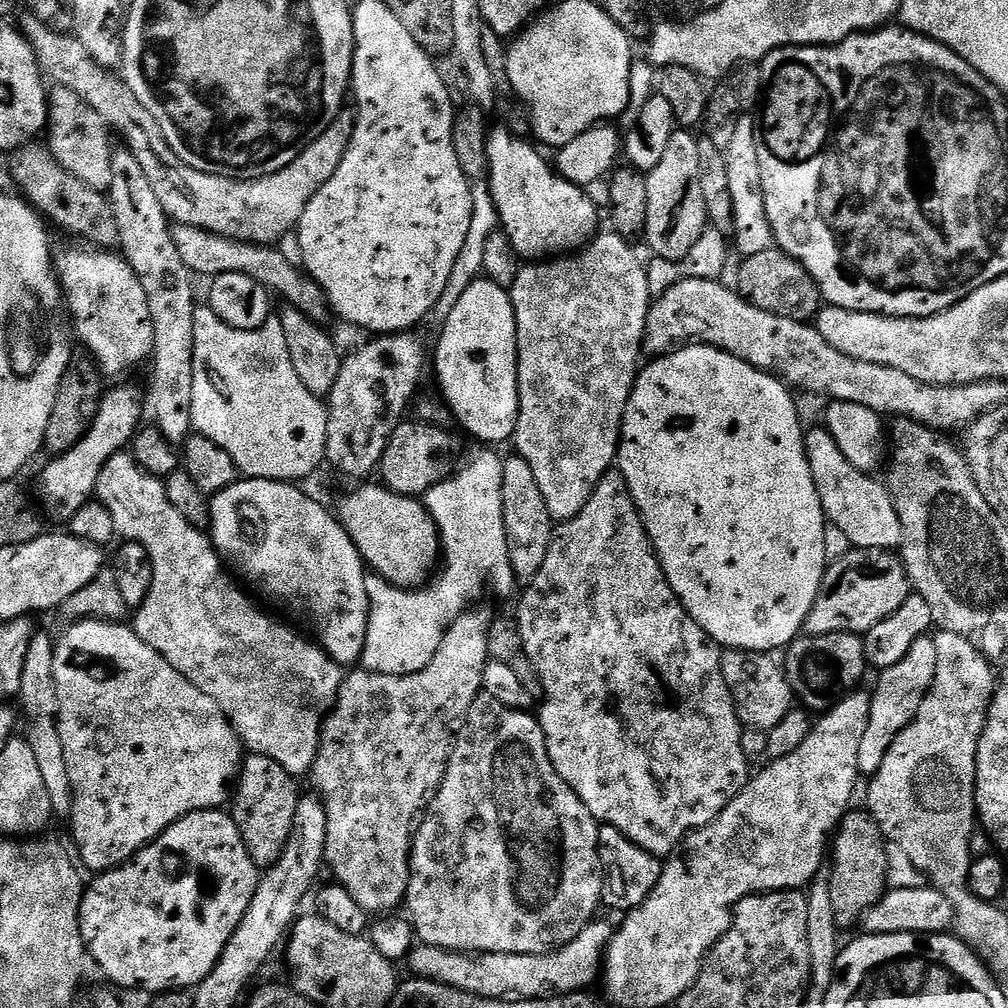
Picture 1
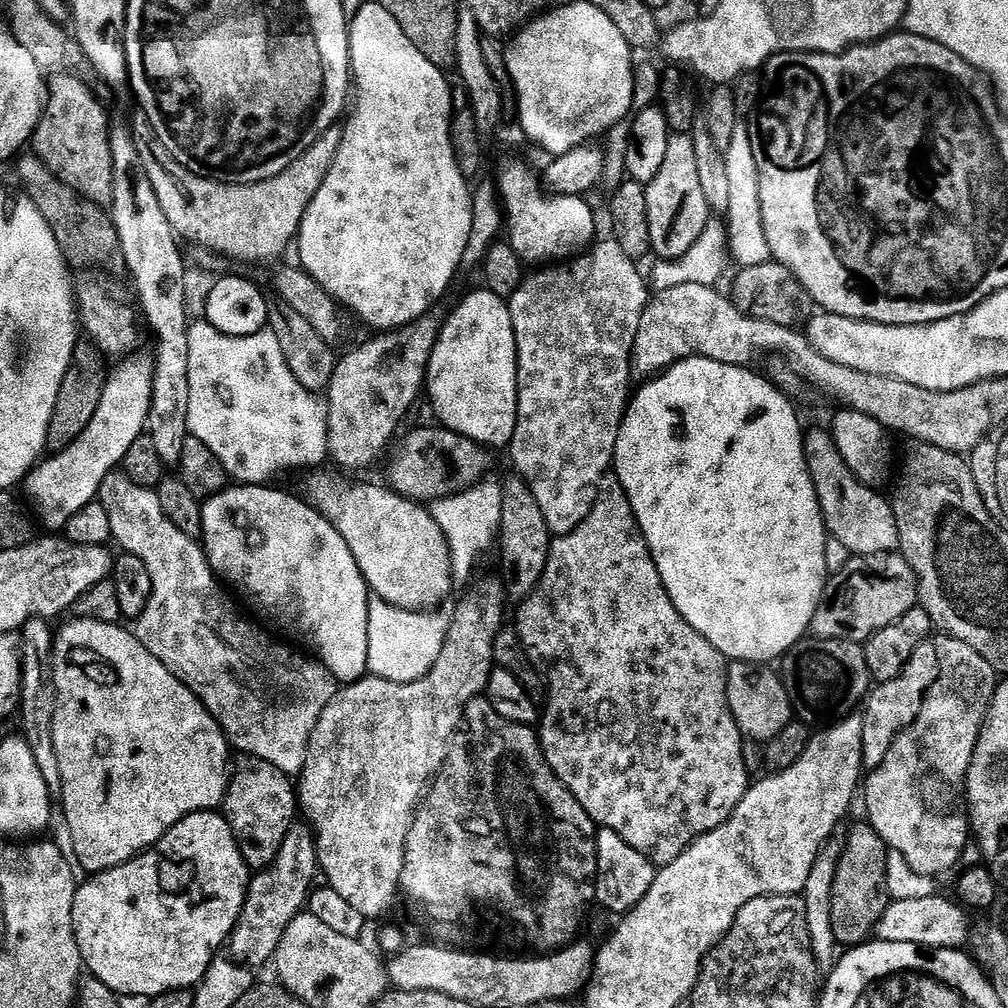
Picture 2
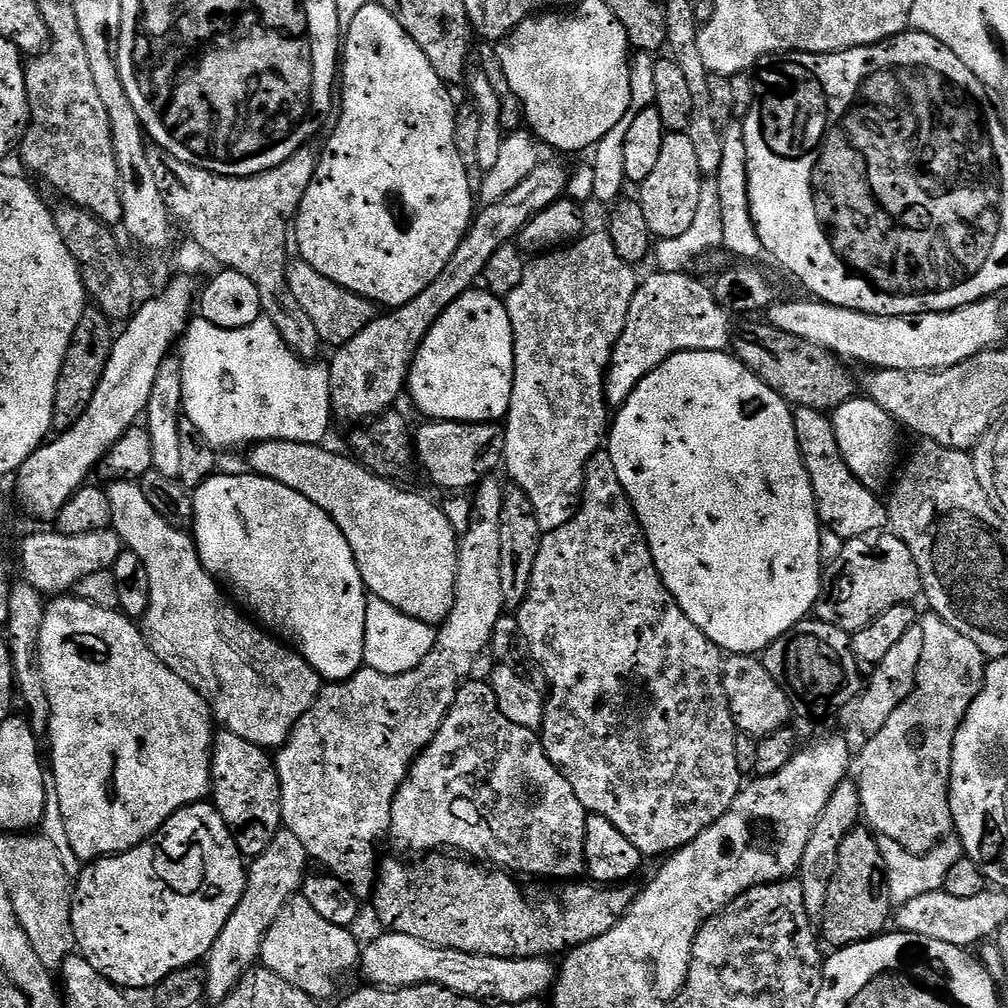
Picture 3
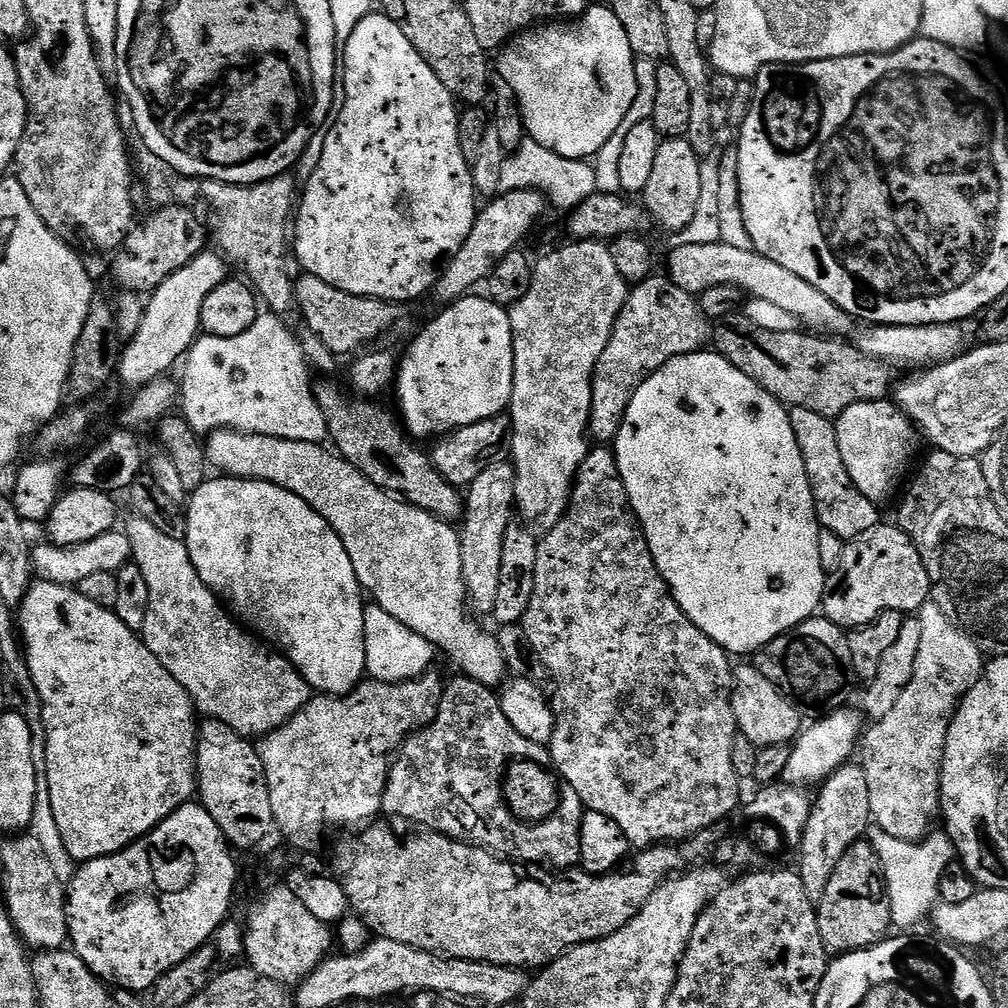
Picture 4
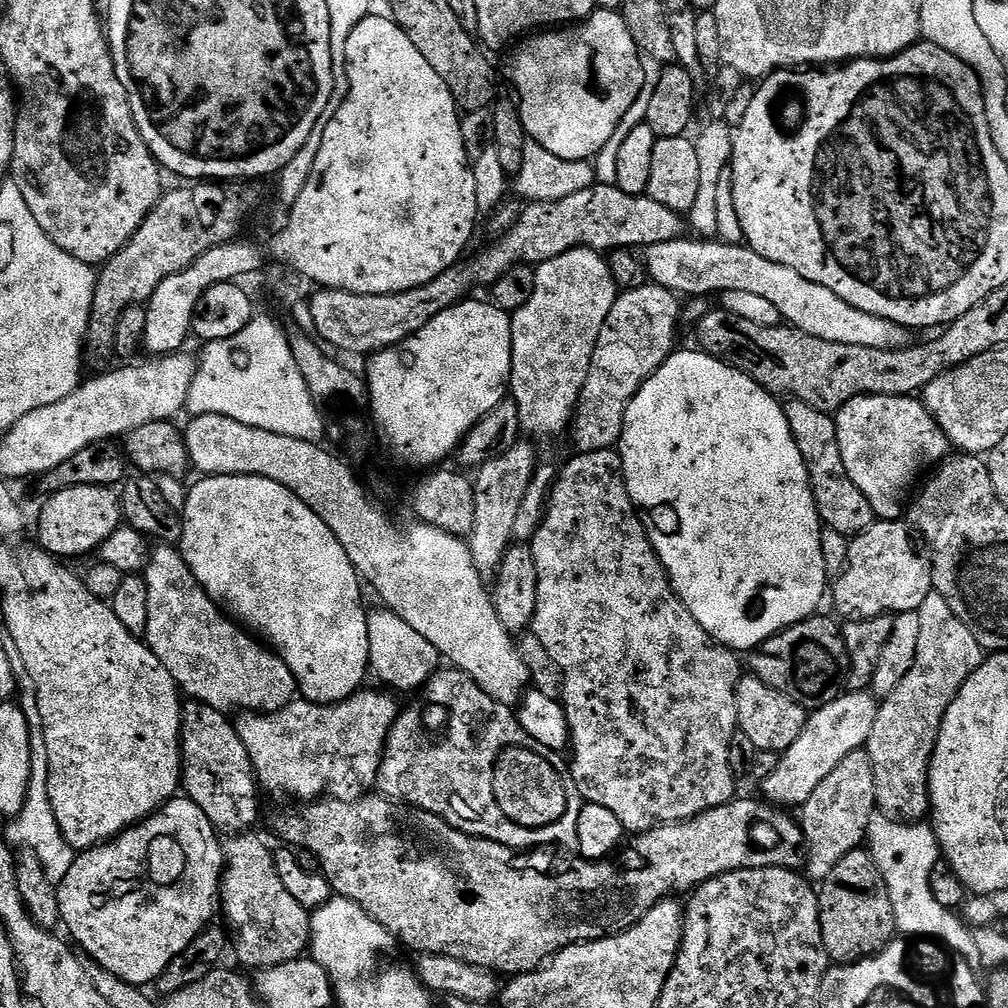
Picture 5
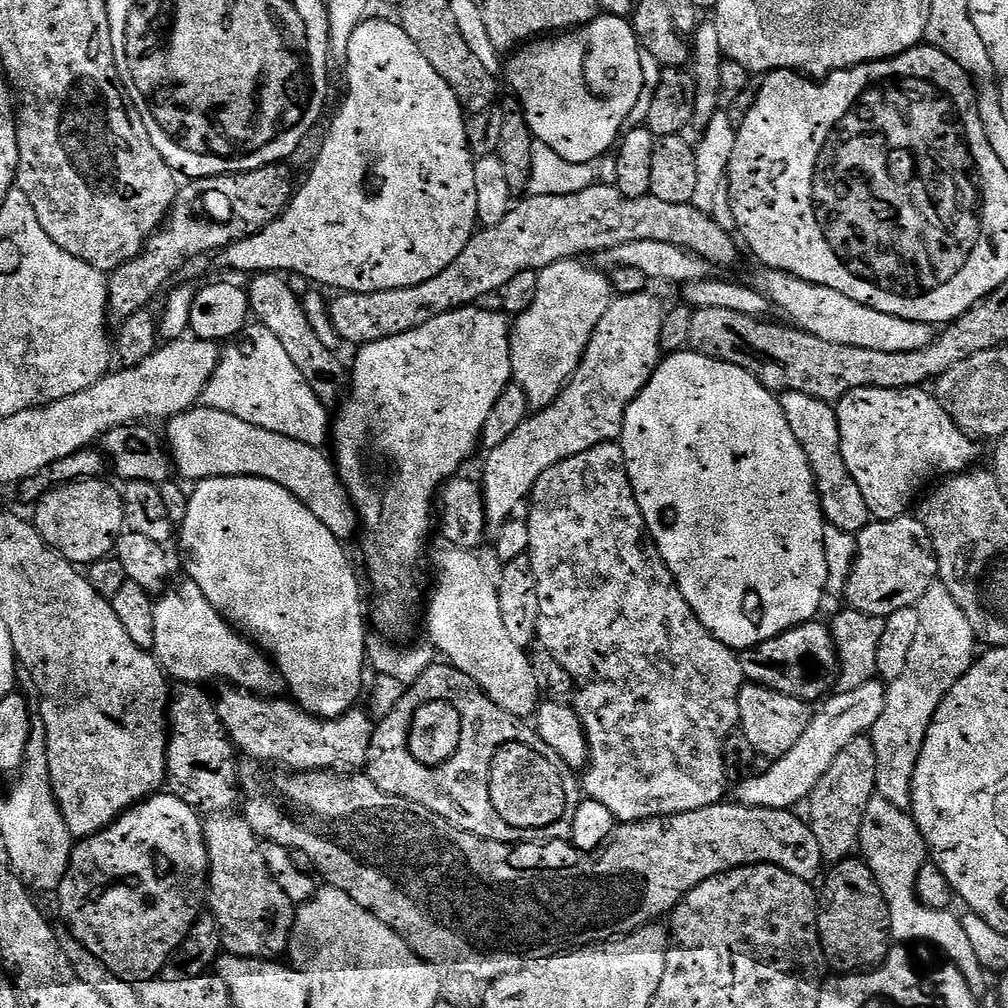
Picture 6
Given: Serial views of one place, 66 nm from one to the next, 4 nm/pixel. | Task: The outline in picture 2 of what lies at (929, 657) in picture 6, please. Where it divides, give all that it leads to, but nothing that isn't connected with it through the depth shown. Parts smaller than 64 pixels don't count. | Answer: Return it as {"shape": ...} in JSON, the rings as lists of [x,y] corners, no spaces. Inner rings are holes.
{"shape":[[[947,634],[937,635],[934,643],[940,672],[928,687],[916,720],[897,734],[882,762],[867,773],[862,784],[862,800],[864,796],[864,808],[868,811],[867,823],[884,839],[889,849],[900,852],[914,870],[927,870],[932,874],[936,874],[939,868],[958,863],[960,851],[970,844],[964,777],[998,683],[996,669],[986,662],[982,654],[978,654],[978,650],[974,650],[974,646]]]}

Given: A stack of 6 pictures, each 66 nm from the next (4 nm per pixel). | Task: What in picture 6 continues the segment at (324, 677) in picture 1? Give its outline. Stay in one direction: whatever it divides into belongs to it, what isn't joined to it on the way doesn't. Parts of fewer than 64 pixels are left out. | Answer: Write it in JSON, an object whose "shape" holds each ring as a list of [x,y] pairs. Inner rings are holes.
{"shape":[[[185,579],[184,585],[177,592],[165,591],[153,603],[154,610],[154,646],[151,651],[161,668],[173,681],[180,684],[207,685],[207,680],[225,680],[225,685],[241,688],[244,692],[254,692],[265,698],[280,698],[285,695],[286,685],[282,674],[272,663],[271,659],[251,640],[237,632],[224,617],[206,602],[206,594],[198,590],[194,581]]]}

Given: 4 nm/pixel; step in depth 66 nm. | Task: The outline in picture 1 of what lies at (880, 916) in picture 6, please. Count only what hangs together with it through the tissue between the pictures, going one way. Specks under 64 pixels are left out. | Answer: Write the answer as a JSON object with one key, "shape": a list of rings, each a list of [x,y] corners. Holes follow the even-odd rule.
{"shape":[[[867,811],[845,813],[832,844],[834,866],[830,868],[830,900],[837,929],[856,927],[865,913],[876,905],[888,890],[888,844],[877,822]]]}

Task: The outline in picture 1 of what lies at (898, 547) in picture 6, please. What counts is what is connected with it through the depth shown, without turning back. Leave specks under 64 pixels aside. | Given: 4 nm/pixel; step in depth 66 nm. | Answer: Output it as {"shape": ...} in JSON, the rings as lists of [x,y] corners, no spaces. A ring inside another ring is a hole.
{"shape":[[[857,548],[850,550],[841,560],[831,561],[818,598],[803,626],[805,633],[813,636],[835,632],[869,632],[878,622],[890,618],[898,606],[902,606],[910,595],[910,579],[904,561],[895,551]]]}

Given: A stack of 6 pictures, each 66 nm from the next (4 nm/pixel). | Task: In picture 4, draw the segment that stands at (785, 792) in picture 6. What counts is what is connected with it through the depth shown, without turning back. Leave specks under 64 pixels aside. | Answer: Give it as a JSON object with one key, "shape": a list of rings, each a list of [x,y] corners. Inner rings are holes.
{"shape":[[[851,707],[837,708],[836,711],[821,716],[801,731],[798,739],[791,745],[789,761],[783,774],[783,783],[793,786],[819,786],[835,774],[839,768],[853,759],[862,740],[862,716],[859,711],[851,712]]]}

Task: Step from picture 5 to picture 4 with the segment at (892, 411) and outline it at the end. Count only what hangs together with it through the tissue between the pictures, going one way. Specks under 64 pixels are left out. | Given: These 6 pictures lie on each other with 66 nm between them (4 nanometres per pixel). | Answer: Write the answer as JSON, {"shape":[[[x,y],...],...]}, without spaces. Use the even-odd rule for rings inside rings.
{"shape":[[[891,399],[867,400],[858,402],[850,406],[835,421],[836,433],[838,434],[838,450],[842,450],[842,462],[846,462],[846,470],[850,474],[850,482],[870,498],[877,506],[884,506],[884,503],[895,494],[901,491],[905,483],[904,475],[908,472],[908,467],[912,464],[912,459],[916,456],[916,436],[918,440],[918,429],[912,420],[900,408],[899,404]]]}

